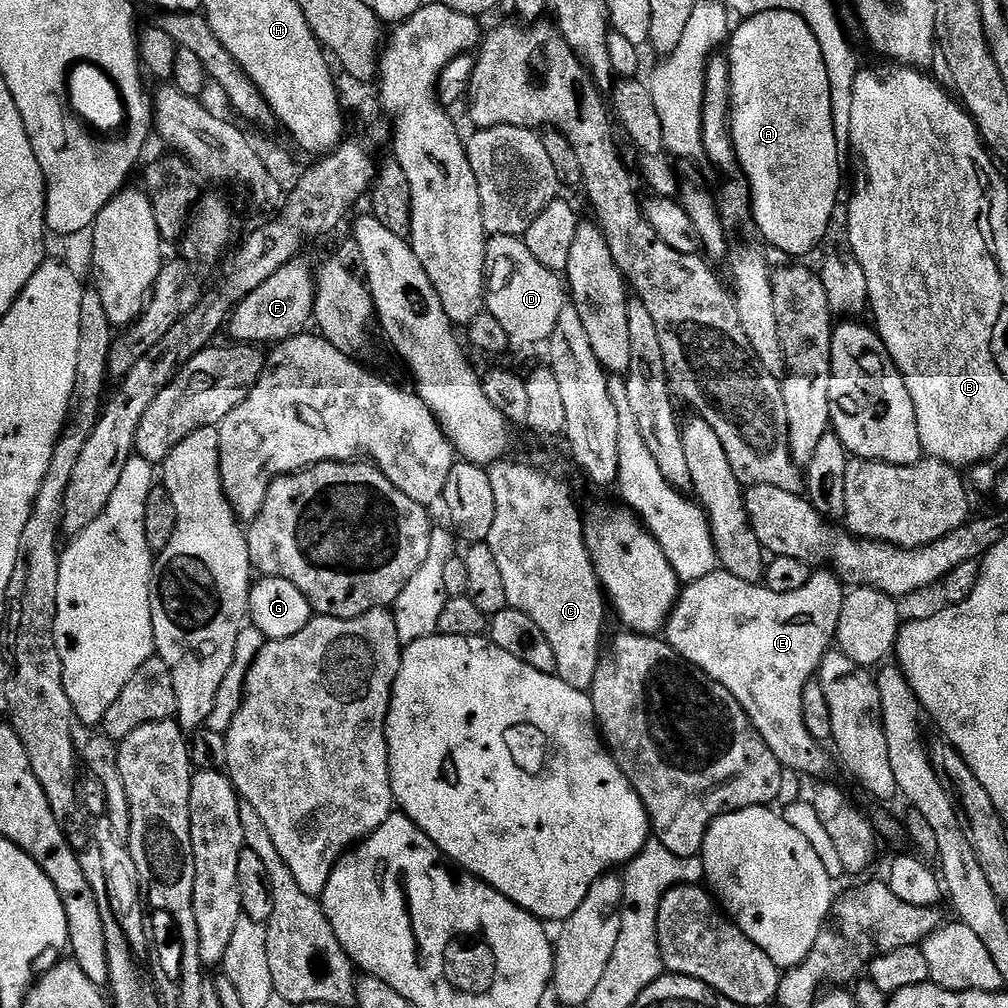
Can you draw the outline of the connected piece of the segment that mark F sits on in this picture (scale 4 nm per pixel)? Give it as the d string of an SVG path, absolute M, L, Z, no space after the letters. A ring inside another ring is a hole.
M297 258L278 270L258 290L254 290L240 305L233 310L232 317L226 325L227 335L232 335L240 346L271 346L283 345L285 340L295 336L303 336L309 331L308 320L316 314L316 296L318 280L314 268L303 264L303 259Z

